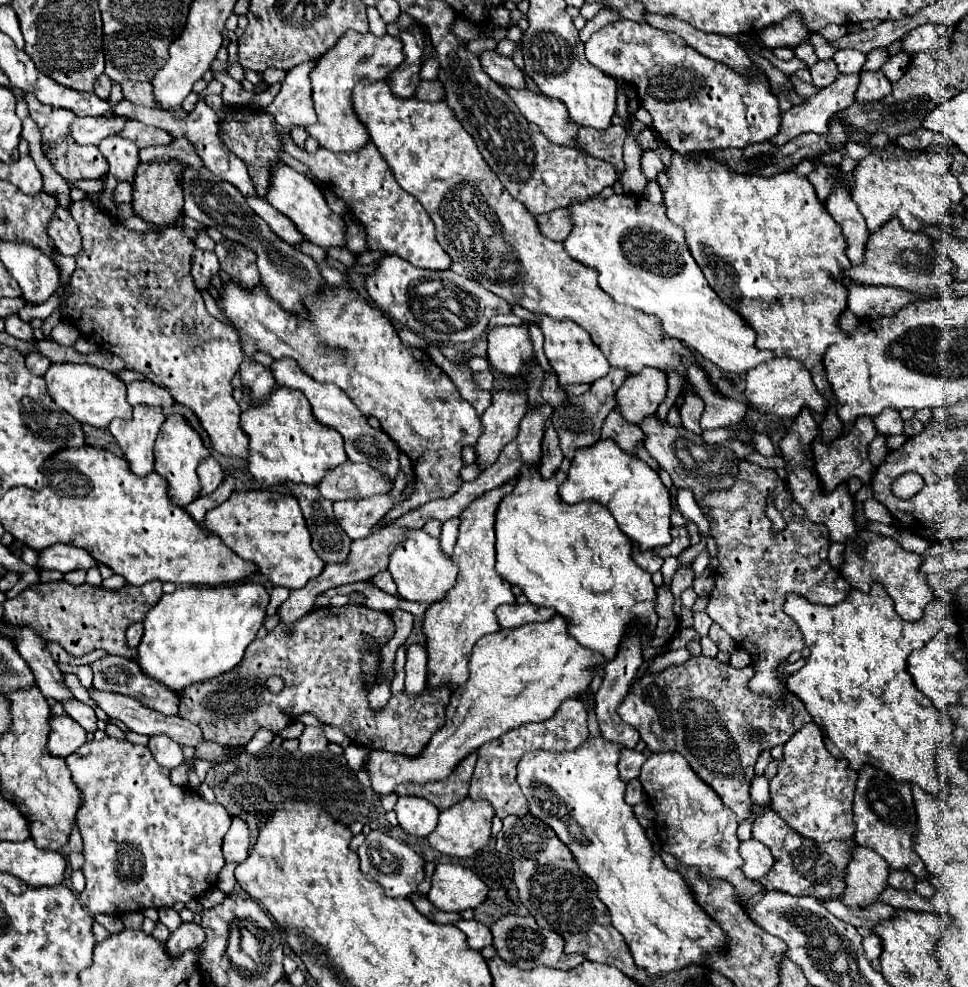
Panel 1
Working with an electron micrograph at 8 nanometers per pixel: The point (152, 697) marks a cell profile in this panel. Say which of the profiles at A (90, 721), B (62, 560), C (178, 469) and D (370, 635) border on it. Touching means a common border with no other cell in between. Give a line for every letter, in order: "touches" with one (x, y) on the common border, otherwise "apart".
A: apart
B: apart
C: apart
D: touches (180, 703)

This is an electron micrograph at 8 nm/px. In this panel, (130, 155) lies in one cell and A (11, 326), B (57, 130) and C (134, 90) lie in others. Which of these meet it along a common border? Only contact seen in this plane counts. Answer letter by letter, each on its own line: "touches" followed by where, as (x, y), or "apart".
A: apart
B: touches (105, 159)
C: apart

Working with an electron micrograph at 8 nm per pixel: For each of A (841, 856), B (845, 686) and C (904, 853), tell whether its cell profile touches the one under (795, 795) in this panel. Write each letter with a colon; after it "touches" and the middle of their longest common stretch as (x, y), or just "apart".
A: touches (803, 834)
B: touches (829, 751)
C: touches (852, 806)

